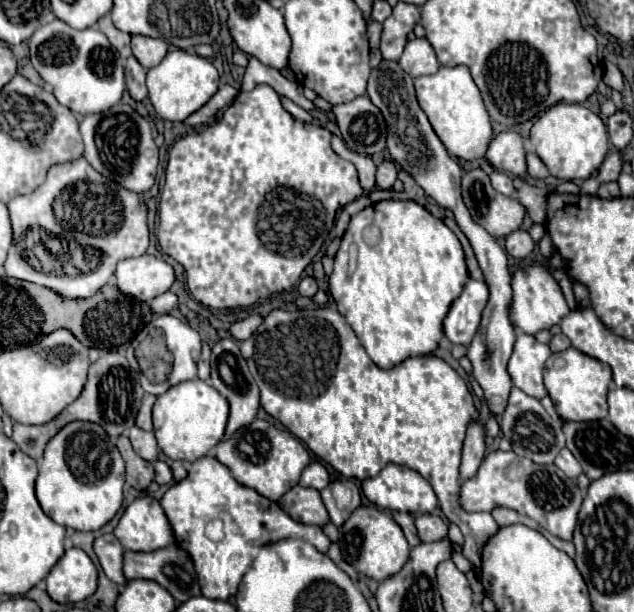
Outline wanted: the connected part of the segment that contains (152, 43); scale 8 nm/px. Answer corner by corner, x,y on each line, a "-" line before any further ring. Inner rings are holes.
132,36
132,54
144,68
158,66
162,58
168,52
168,44
160,38
150,38
150,36

